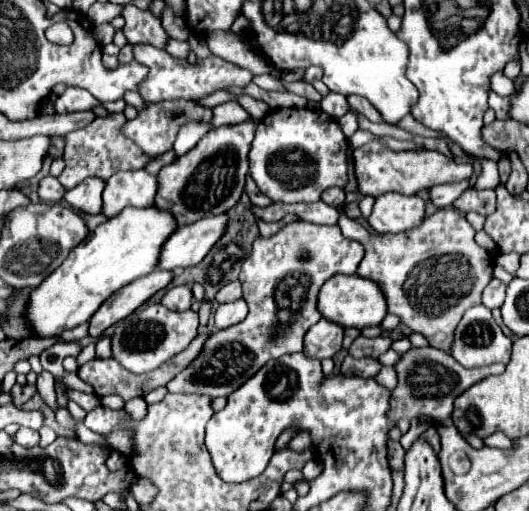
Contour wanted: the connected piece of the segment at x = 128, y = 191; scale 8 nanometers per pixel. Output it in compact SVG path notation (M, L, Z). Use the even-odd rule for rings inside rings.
M137 169L137 171L117 171L107 181L107 187L105 187L103 215L113 217L119 211L123 211L127 205L131 205L131 207L149 207L149 205L153 205L155 195L157 195L157 187L159 187L157 185L157 177L147 173L147 171L143 171L143 169Z

